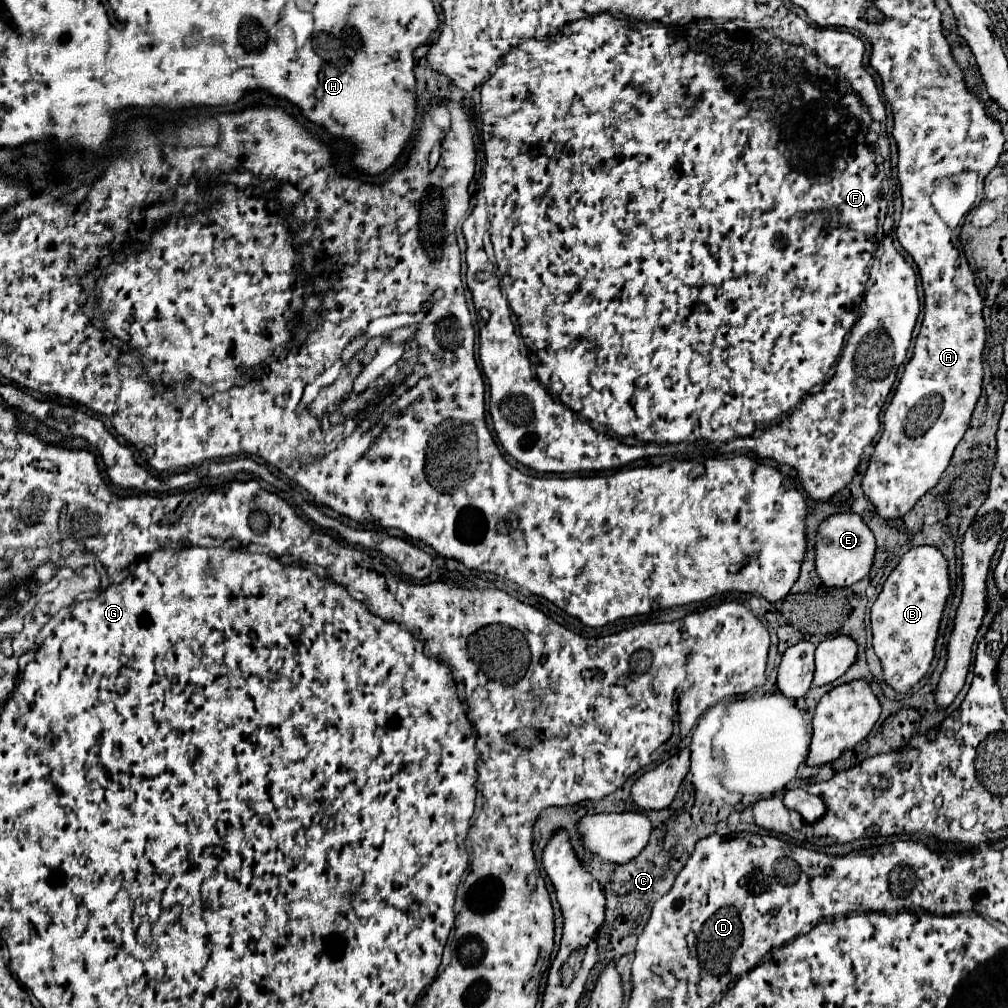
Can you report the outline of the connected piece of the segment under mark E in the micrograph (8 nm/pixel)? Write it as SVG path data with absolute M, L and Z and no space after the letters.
M838 513L834 517L828 517L818 525L816 531L816 577L828 585L828 587L850 587L856 581L864 579L872 567L876 541L868 525L862 521L862 517L854 513Z

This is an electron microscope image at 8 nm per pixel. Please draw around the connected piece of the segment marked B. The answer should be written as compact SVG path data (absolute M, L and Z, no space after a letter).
M922 545L902 557L870 607L872 647L882 663L884 683L896 693L908 693L926 675L934 657L934 643L948 593L950 579L946 559L936 547Z

